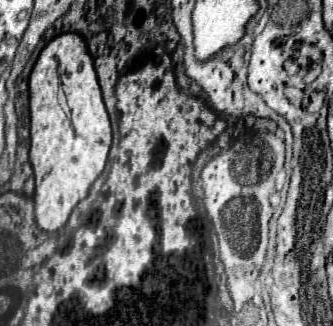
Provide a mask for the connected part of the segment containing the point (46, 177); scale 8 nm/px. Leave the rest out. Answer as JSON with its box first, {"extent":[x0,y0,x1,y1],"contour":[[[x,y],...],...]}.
{"extent":[29,32,112,208],"contour":[[[64,32],[52,38],[40,52],[30,80],[30,147],[29,160],[36,176],[34,208],[74,208],[86,194],[92,182],[102,174],[112,144],[112,126],[108,112],[102,102],[92,56],[88,54],[86,42],[78,32]]]}

